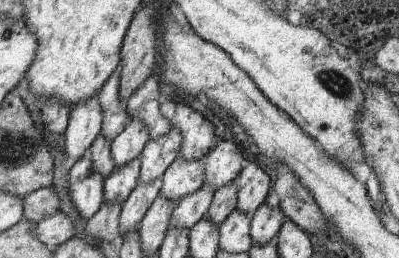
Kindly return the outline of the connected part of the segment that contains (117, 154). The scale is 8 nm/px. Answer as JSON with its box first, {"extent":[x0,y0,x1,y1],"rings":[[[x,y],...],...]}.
{"extent":[110,117,149,167],"rings":[[[140,117],[130,118],[126,129],[120,135],[116,135],[110,144],[115,167],[124,167],[132,159],[139,158],[149,139],[148,125]]]}

